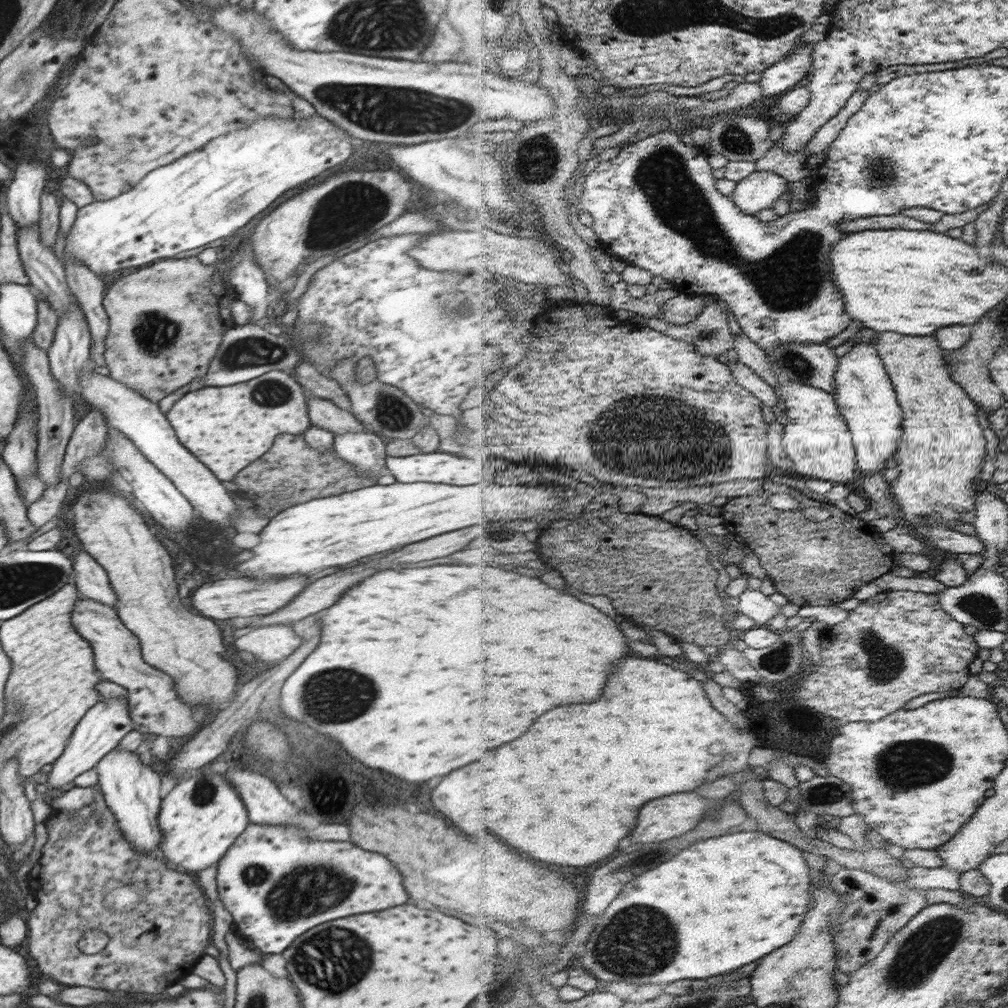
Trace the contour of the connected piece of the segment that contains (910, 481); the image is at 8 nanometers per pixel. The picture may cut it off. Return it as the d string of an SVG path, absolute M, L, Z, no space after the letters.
M888 332L888 334L882 334L882 340L880 340L880 354L884 354L884 362L887 363L888 372L891 374L892 380L895 382L895 388L899 395L899 402L904 402L904 411L907 414L907 420L904 422L904 440L902 446L899 448L900 452L897 454L898 461L900 462L901 475L898 480L895 480L893 485L893 492L896 498L900 502L900 506L905 512L905 520L910 525L919 526L944 526L944 528L950 528L947 526L948 521L958 521L966 524L973 524L975 520L976 502L978 502L979 492L976 487L977 482L981 482L980 471L983 469L986 456L986 439L984 439L983 429L978 422L978 416L976 416L976 406L974 402L968 398L968 394L964 392L962 386L952 380L948 368L946 368L946 360L944 360L944 354L940 350L940 344L934 336L908 336L908 334L898 334L898 332Z

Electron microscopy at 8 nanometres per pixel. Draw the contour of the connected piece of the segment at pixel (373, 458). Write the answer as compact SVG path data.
M366 430L345 432L333 438L334 452L338 458L356 465L356 470L375 476L388 473L386 468L386 440Z

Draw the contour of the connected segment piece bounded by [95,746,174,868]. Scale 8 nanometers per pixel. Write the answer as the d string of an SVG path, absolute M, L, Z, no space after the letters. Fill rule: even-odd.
M117 746L114 750L108 752L103 756L100 762L97 762L95 766L99 776L99 787L101 788L104 800L108 805L120 825L121 832L125 836L125 839L134 845L137 851L145 853L152 853L155 857L158 857L164 864L169 868L172 867L171 862L163 856L163 852L159 850L159 842L162 840L161 830L157 819L160 807L160 790L161 790L161 779L163 773L153 765L144 765L140 761L140 757L134 753L134 751L125 751L124 749Z

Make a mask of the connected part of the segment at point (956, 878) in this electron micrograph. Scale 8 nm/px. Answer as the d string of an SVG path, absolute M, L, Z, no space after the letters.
M911 865L912 876L908 878L907 883L902 883L903 886L908 886L910 889L926 892L929 889L947 889L947 890L959 890L960 891L960 876L958 871L952 871L946 869L944 866L939 868L928 869L915 867Z

